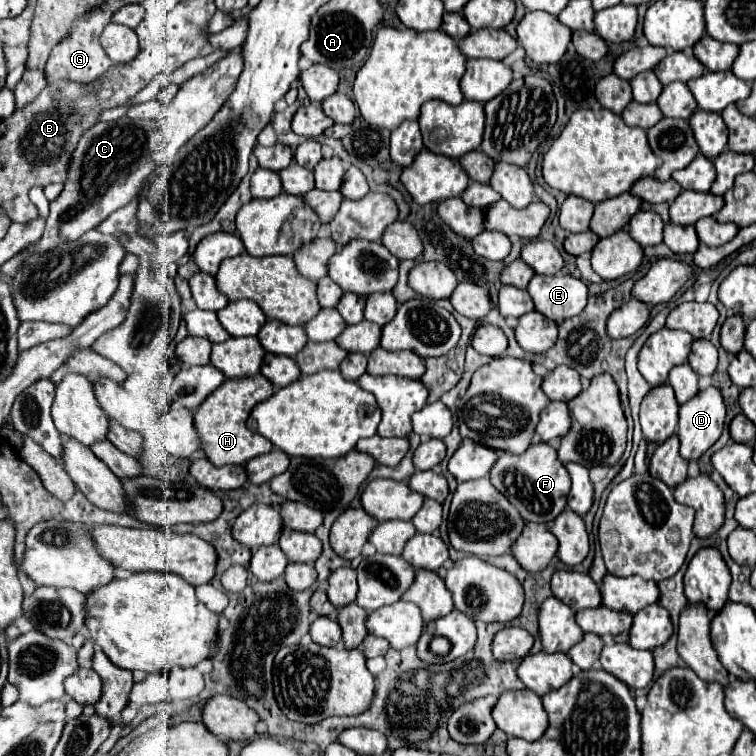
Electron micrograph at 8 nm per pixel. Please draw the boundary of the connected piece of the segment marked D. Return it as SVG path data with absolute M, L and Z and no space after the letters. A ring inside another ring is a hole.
M706 387L698 391L690 401L680 405L680 455L688 461L698 459L710 449L724 427L726 405L718 387Z

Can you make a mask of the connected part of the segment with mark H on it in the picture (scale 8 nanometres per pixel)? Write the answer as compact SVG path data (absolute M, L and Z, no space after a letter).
M254 375L254 377L244 377L244 379L226 379L222 383L222 387L218 387L218 391L210 393L202 401L202 405L194 413L194 427L198 431L202 451L206 453L206 459L212 465L216 465L216 467L244 465L252 457L264 455L272 449L272 443L268 439L252 433L246 427L246 419L248 419L252 407L260 399L270 397L272 393L274 393L272 383L262 375Z

